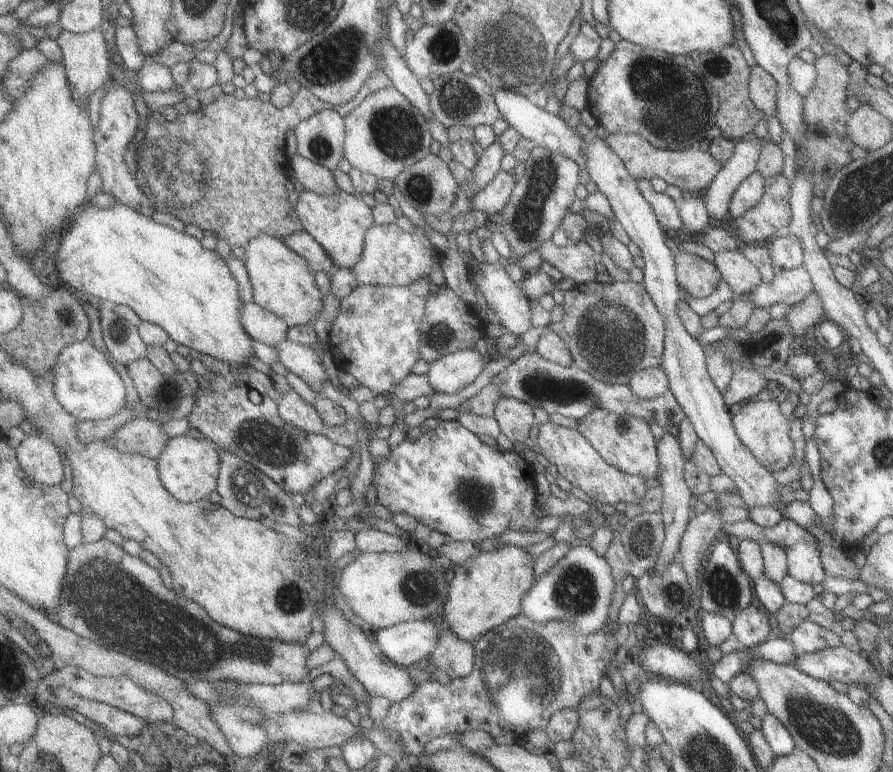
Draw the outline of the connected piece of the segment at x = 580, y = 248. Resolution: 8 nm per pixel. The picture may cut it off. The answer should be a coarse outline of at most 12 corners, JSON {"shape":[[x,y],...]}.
{"shape":[[584,240],[536,251],[576,284],[596,280],[599,256]]}

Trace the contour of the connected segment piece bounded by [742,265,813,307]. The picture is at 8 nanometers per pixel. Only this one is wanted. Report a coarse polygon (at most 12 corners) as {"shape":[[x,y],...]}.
{"shape":[[800,265],[776,270],[742,297],[757,307],[792,306],[812,291]]}

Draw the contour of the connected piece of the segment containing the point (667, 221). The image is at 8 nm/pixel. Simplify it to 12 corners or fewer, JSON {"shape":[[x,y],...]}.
{"shape":[[636,179],[658,222],[666,230],[683,226],[678,204],[656,192],[649,179]]}

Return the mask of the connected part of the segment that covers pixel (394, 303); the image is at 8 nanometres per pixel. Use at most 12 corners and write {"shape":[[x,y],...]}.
{"shape":[[360,285],[331,331],[336,366],[392,393],[423,359],[427,298]]}

